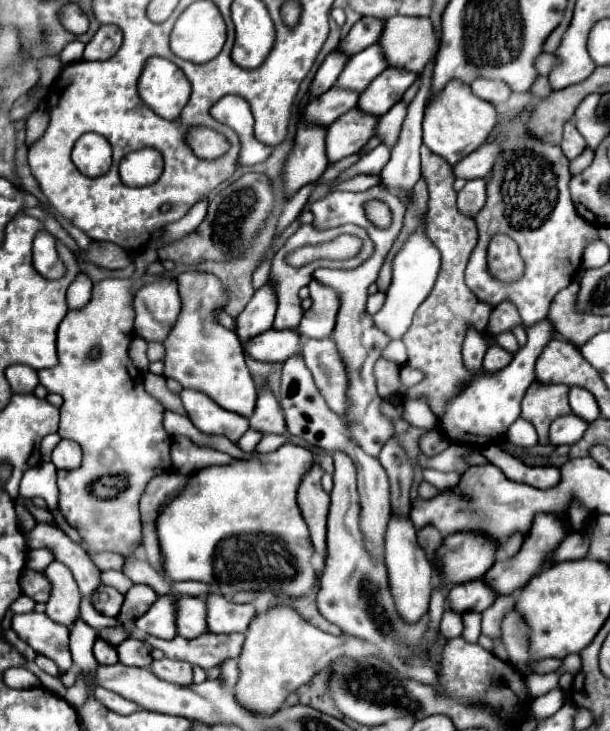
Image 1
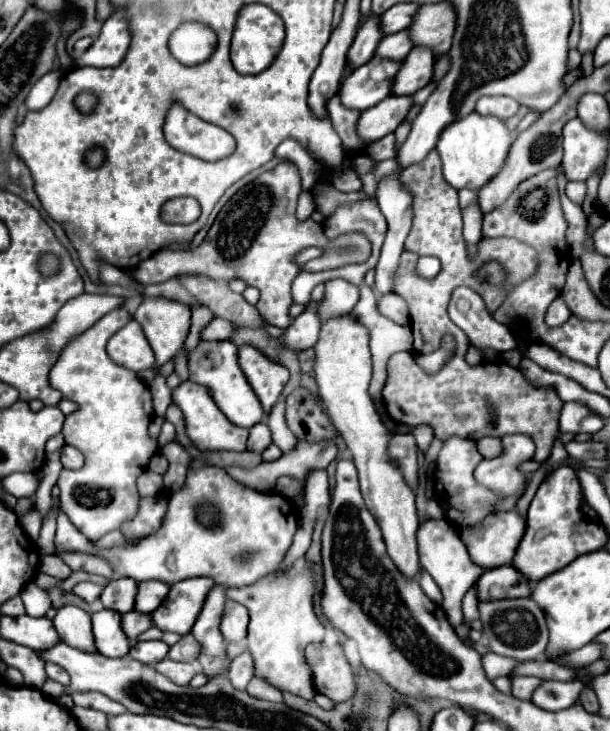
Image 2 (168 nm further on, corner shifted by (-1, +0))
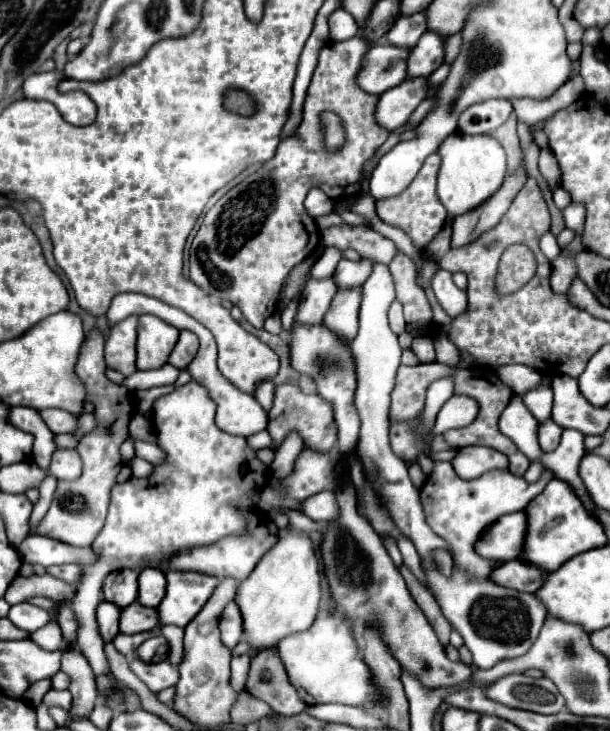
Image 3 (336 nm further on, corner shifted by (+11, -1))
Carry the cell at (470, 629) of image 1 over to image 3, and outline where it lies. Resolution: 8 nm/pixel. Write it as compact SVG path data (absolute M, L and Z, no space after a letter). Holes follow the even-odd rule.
M436 462L434 472L426 478L426 484L420 488L420 500L424 506L428 526L440 538L450 542L458 566L476 576L490 576L490 572L496 568L496 562L476 554L476 540L480 540L482 532L500 516L524 510L538 494L542 494L546 482L552 476L554 474L548 470L536 484L530 484L522 476L514 476L508 470L490 470L488 474L482 474L476 480L462 480L456 478L456 472L448 462Z

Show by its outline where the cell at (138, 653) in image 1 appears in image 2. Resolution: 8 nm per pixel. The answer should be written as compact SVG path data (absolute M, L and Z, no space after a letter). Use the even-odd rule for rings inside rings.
M132 641L130 645L130 657L136 657L136 661L144 663L158 663L166 657L168 645L162 641Z

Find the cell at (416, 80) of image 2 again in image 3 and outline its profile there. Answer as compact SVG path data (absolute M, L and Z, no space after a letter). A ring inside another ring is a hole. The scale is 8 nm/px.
M430 30L412 48L408 58L408 78L428 78L444 62L444 44L448 38L432 34Z

